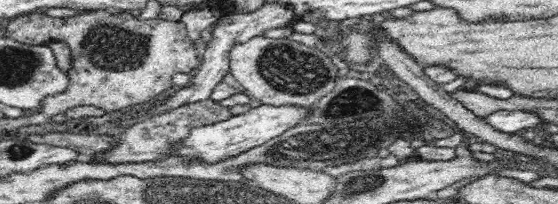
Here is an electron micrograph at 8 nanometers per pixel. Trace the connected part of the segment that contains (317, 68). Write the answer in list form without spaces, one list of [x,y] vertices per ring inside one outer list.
[[[256,36],[246,42],[236,42],[228,52],[229,72],[246,90],[250,98],[272,106],[311,106],[326,96],[335,86],[339,64],[332,56],[287,38]]]

